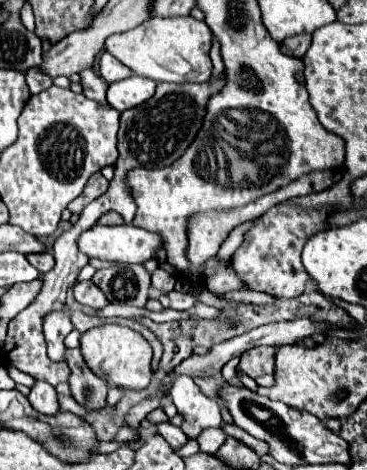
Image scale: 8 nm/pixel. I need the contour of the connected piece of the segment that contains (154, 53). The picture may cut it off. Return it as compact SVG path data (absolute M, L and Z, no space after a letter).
M153 16L133 30L111 34L105 40L105 50L129 66L135 74L155 82L207 82L213 70L209 58L211 38L209 26L193 16Z

